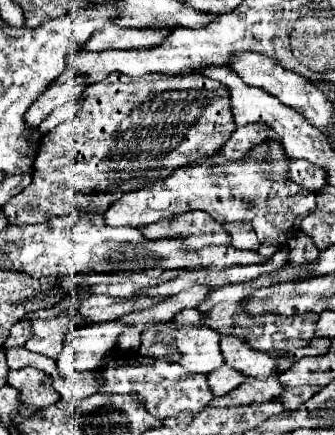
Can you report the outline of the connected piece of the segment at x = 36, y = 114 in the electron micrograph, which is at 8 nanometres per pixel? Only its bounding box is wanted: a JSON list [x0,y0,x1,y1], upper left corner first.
[26,75,88,127]

